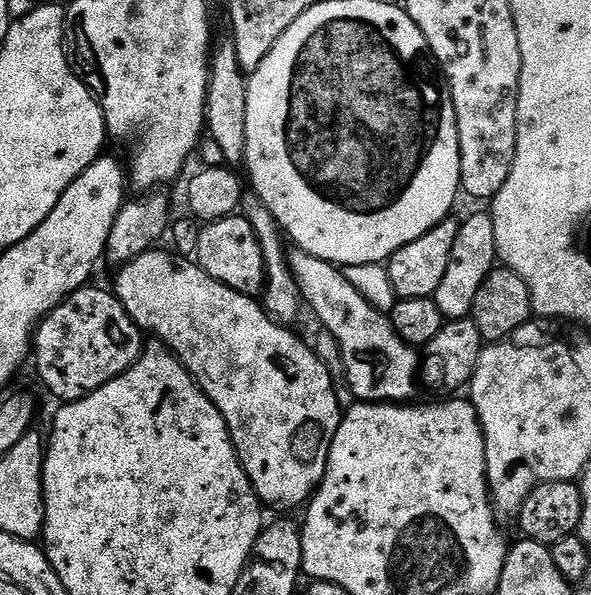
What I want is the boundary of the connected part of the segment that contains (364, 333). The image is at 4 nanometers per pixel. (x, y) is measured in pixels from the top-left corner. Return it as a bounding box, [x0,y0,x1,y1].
[287,247,421,402]

